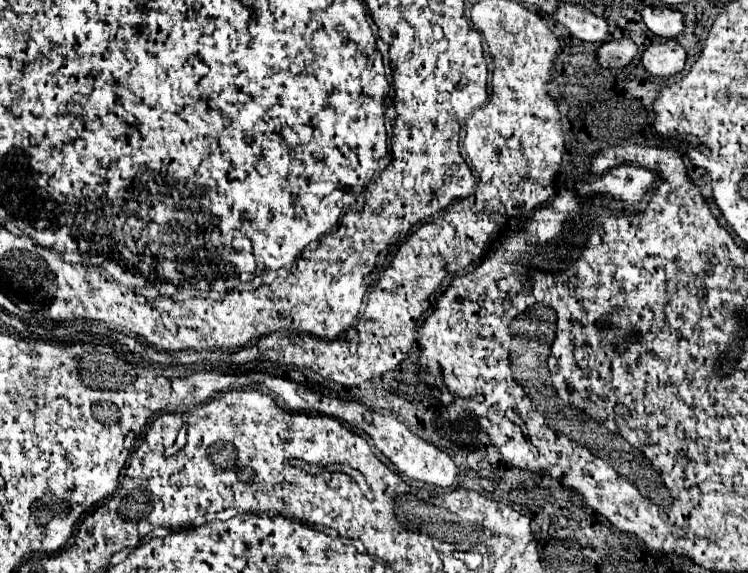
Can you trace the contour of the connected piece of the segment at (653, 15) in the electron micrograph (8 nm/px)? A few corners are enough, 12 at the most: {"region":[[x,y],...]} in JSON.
{"region":[[644,7],[646,27],[662,39],[684,33],[684,15],[668,7]]}

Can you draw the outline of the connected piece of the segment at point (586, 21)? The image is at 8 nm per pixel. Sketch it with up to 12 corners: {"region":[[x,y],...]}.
{"region":[[560,3],[554,15],[576,39],[602,43],[604,17],[582,5]]}

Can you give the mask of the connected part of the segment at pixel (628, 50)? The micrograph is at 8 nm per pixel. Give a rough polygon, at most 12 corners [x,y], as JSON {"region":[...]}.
{"region":[[624,37],[598,49],[602,67],[626,67],[638,45]]}

